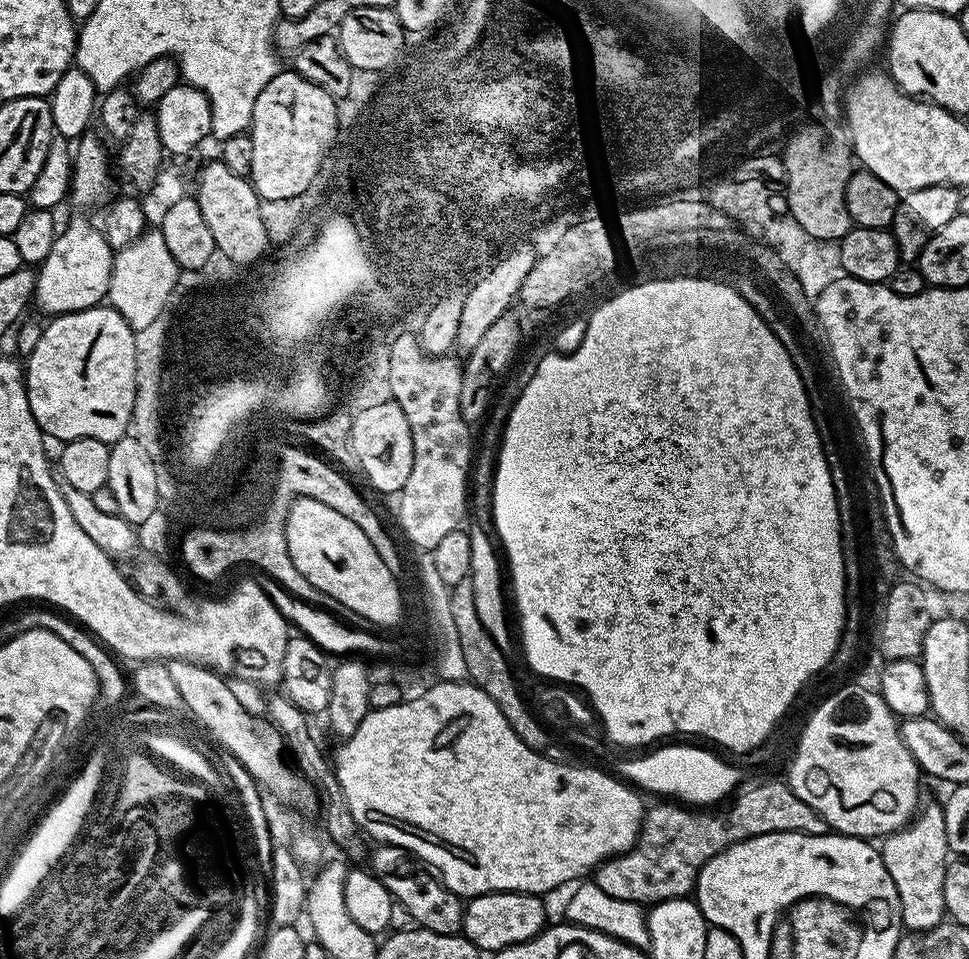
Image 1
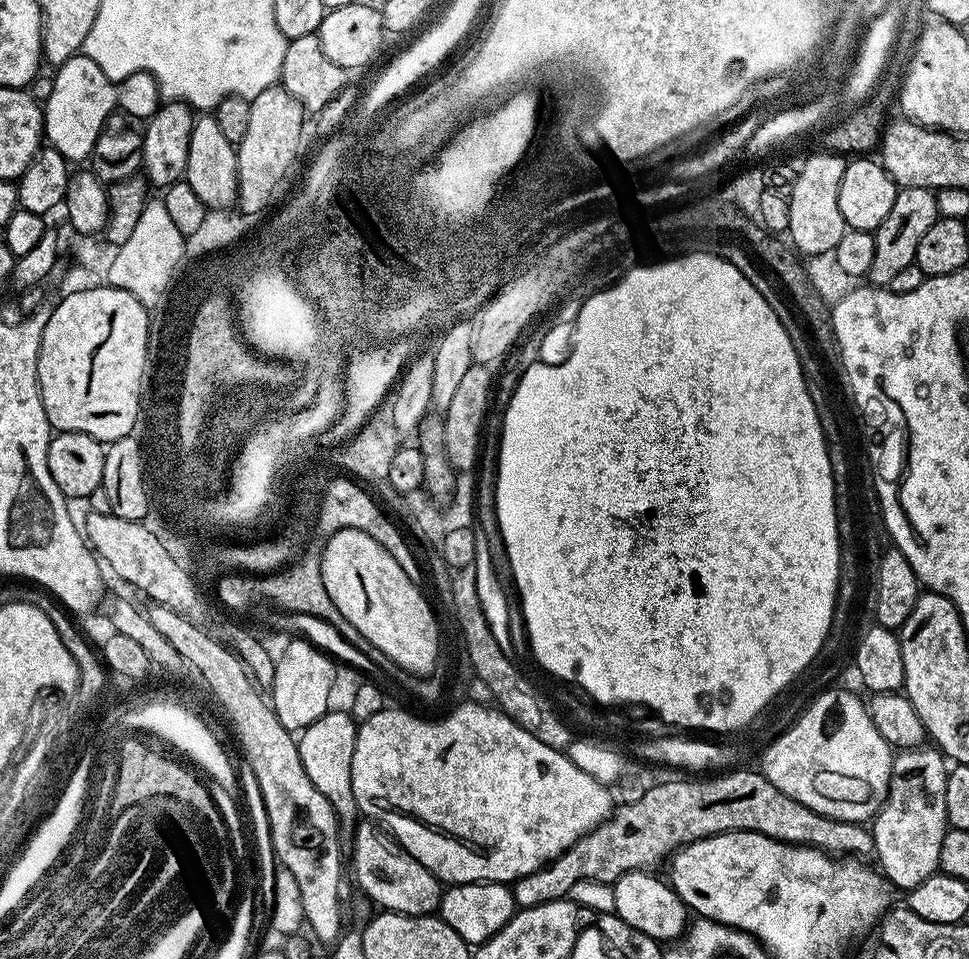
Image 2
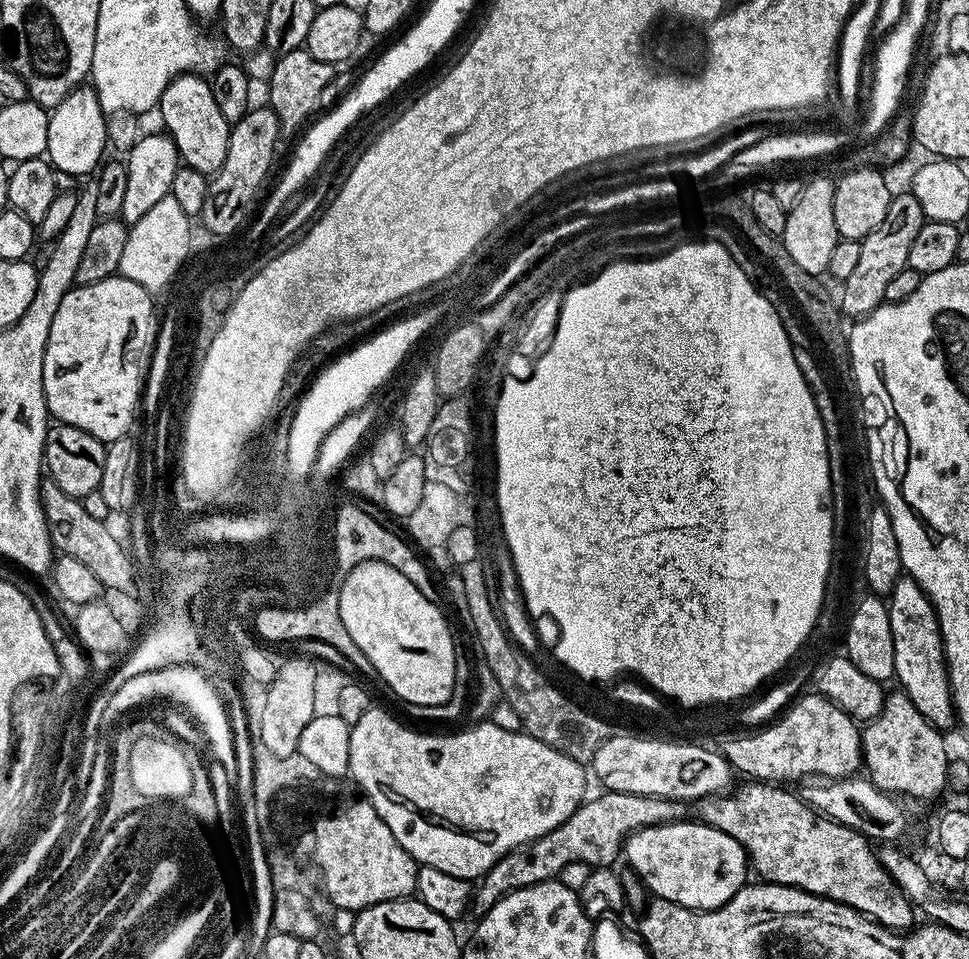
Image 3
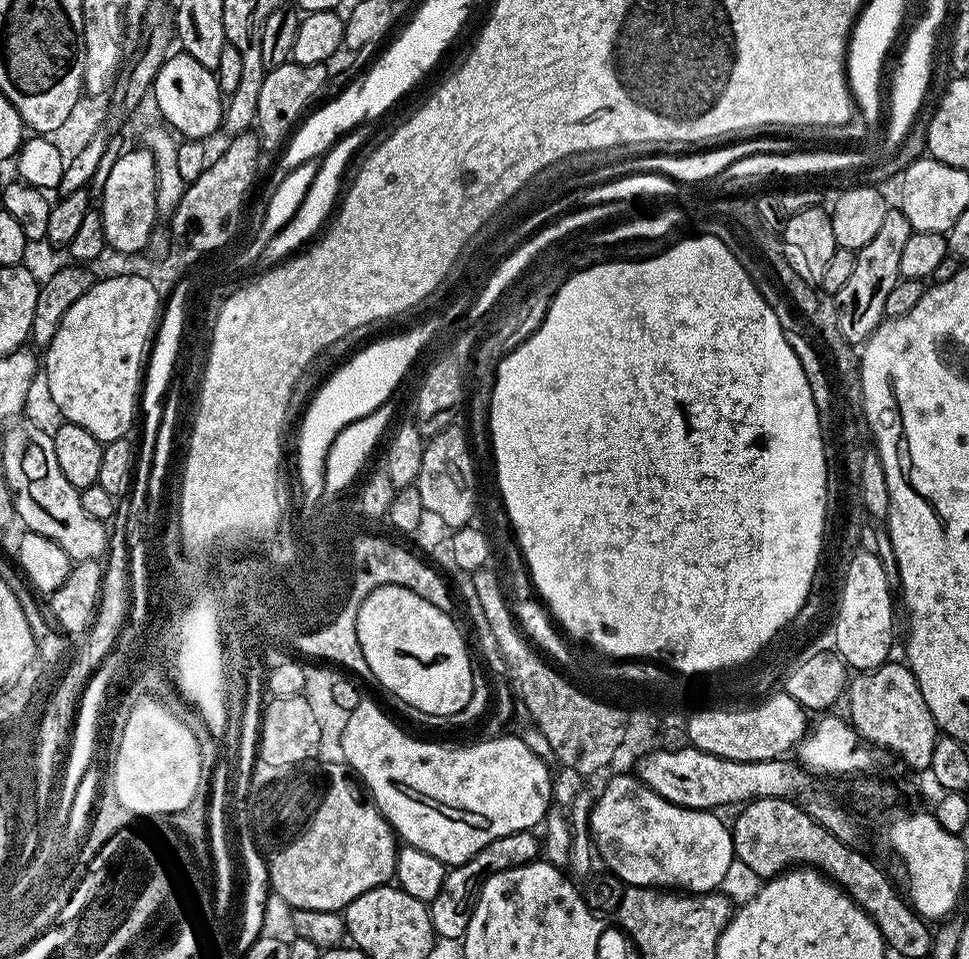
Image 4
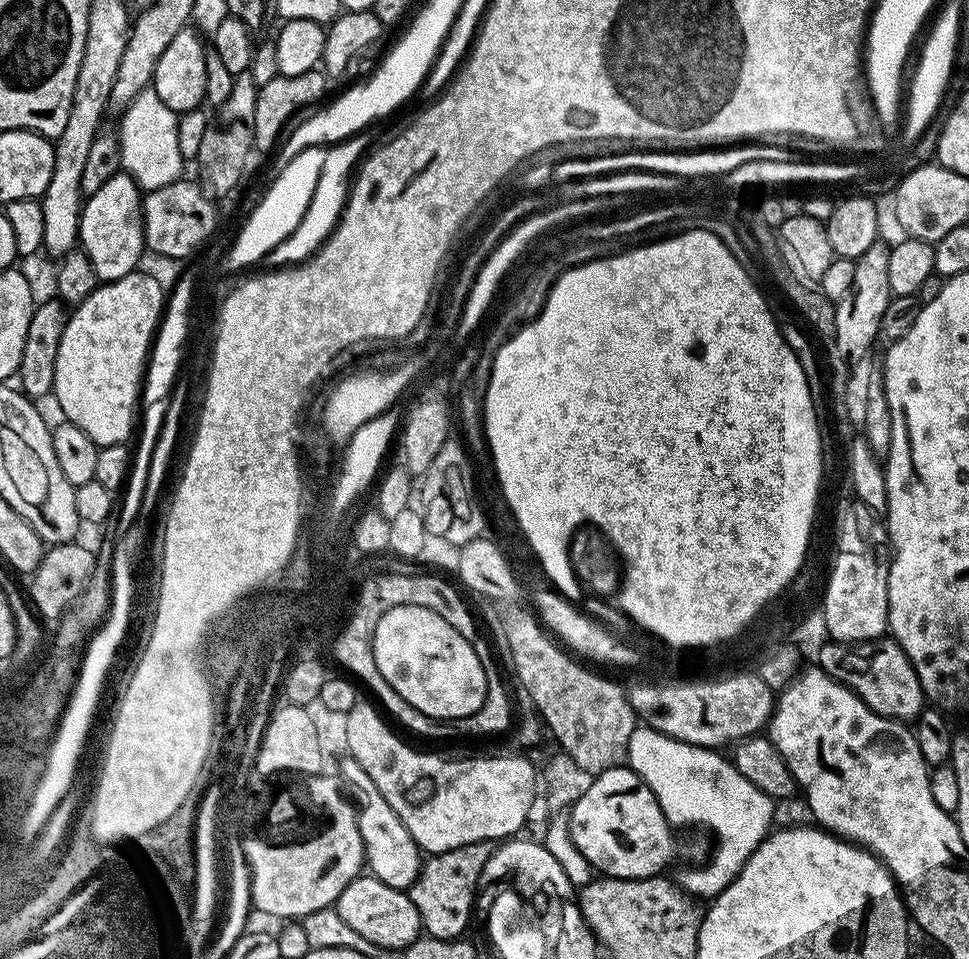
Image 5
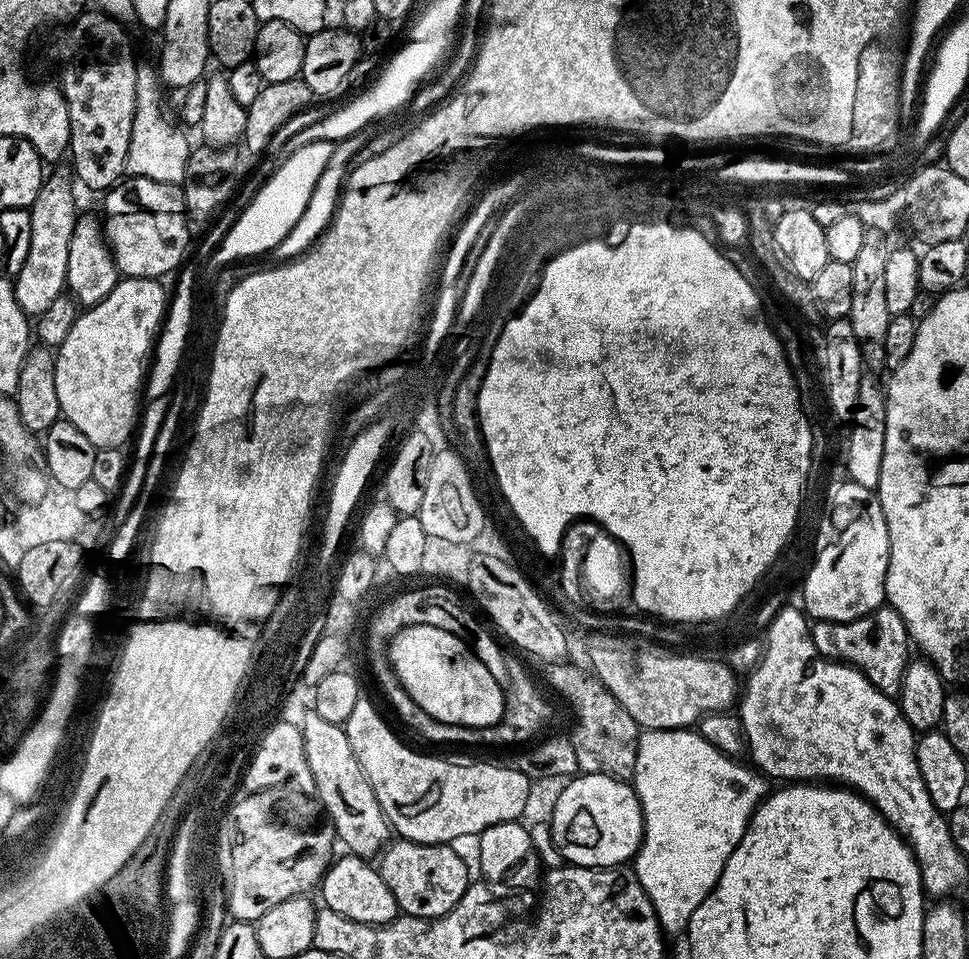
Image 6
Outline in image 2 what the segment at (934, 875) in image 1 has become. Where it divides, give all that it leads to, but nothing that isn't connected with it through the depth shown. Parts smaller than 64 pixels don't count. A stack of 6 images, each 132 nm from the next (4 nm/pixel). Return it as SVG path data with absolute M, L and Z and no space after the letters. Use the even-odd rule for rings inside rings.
M932 746L905 748L897 751L892 757L892 777L888 783L888 798L881 806L880 813L871 821L870 831L874 857L876 856L877 860L875 863L883 876L892 884L893 889L914 889L938 872L943 836L950 829L946 814L946 782L949 771L944 753Z

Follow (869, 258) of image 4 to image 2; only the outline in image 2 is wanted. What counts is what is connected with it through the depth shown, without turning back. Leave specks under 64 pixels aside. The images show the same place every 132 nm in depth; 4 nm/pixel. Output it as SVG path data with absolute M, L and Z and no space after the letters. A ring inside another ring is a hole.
M900 188L894 198L894 206L890 206L890 214L882 218L882 222L877 226L874 233L874 262L870 262L870 270L867 279L876 286L887 286L890 278L895 278L906 266L915 264L918 242L922 242L922 237L930 226L941 215L939 206L936 204L937 193L930 188Z

